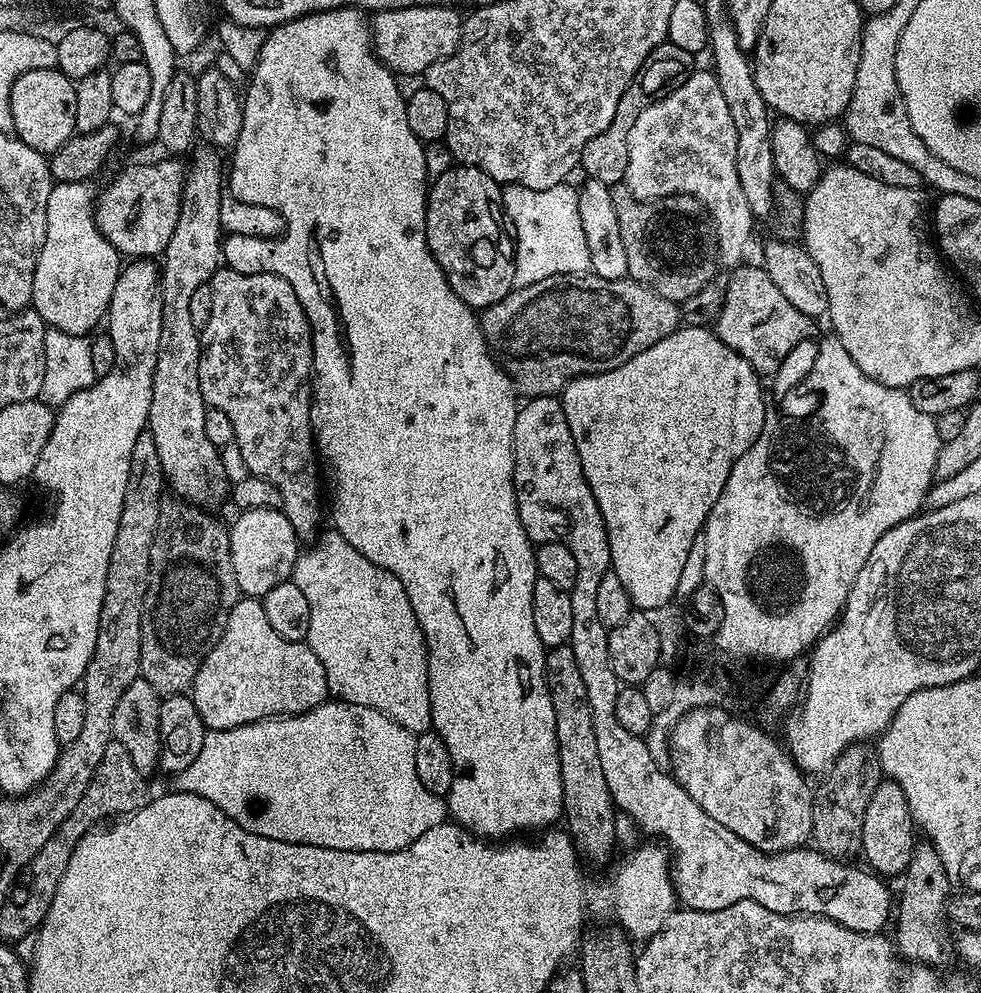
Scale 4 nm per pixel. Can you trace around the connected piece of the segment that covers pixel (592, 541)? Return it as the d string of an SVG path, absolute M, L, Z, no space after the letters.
M533 396L525 399L519 405L516 413L516 421L514 422L514 470L512 471L512 485L516 491L516 505L518 506L518 518L522 522L522 526L526 530L529 540L533 545L545 544L546 542L562 542L562 546L570 546L570 551L574 554L574 559L578 561L578 582L574 582L572 591L568 593L570 598L570 610L574 613L574 622L570 626L570 641L574 650L574 658L578 661L578 670L582 674L582 683L586 685L586 698L590 698L590 714L594 718L594 738L598 741L598 755L602 758L602 771L606 773L606 786L610 786L610 794L612 795L612 803L616 805L621 813L624 812L645 832L645 837L655 838L662 842L663 847L667 848L670 853L670 867L672 870L672 885L676 891L676 899L684 908L693 908L694 910L726 910L726 906L734 906L734 902L742 902L749 900L750 902L758 902L762 906L766 906L766 910L774 910L774 914L786 914L787 916L821 916L827 920L838 922L842 926L846 926L846 930L854 930L855 932L875 932L879 933L880 928L889 920L894 912L894 892L887 888L885 881L877 876L875 872L867 867L855 868L852 862L845 862L840 858L824 856L817 852L815 847L805 846L795 848L794 850L786 850L785 852L763 852L754 846L750 846L750 842L746 842L742 838L738 838L738 834L734 834L734 830L726 830L726 826L722 826L722 822L714 822L714 818L710 818L710 814L706 814L706 810L702 810L702 806L698 806L698 802L694 802L694 798L690 798L690 794L686 794L686 790L676 777L669 774L658 762L654 762L654 758L648 749L648 741L643 736L635 736L630 734L630 730L625 730L622 727L622 722L618 722L618 694L622 687L619 678L614 674L614 666L610 658L610 646L608 645L608 633L610 629L604 625L602 618L598 618L598 586L602 583L602 578L606 578L606 574L612 567L612 559L610 558L610 542L606 534L606 522L602 522L602 510L598 510L598 502L594 498L594 494L590 490L590 486L586 482L586 474L582 474L582 462L578 458L578 446L574 446L574 434L570 434L570 426L566 422L566 414L564 413L563 403L556 396Z

